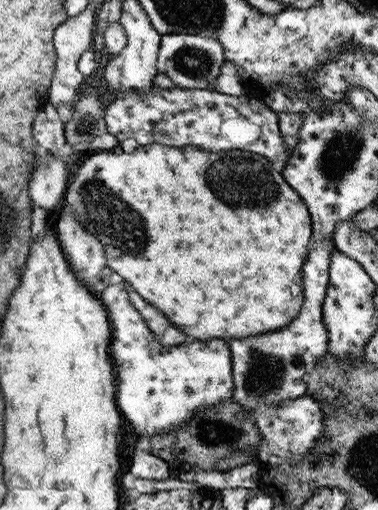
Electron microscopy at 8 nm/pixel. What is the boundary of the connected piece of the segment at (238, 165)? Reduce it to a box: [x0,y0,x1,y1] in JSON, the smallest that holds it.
[65,143,314,341]

